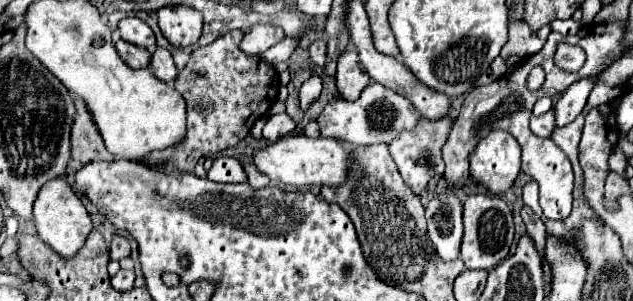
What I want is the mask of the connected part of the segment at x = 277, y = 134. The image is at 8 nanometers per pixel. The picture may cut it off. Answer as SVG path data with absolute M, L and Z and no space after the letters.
M284 112L284 114L276 114L276 116L270 116L266 126L264 126L264 136L270 140L270 142L276 142L280 140L282 136L290 134L292 130L296 128L294 120Z

